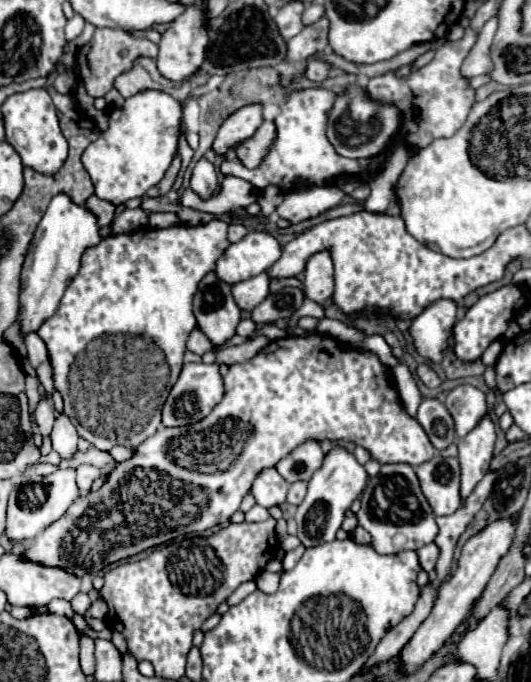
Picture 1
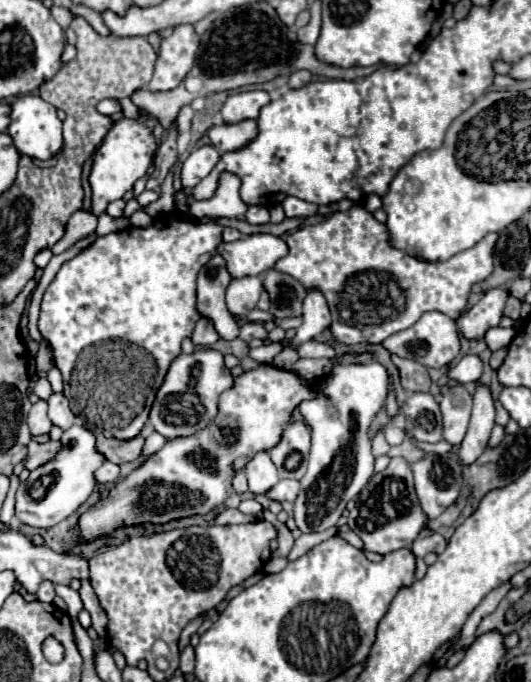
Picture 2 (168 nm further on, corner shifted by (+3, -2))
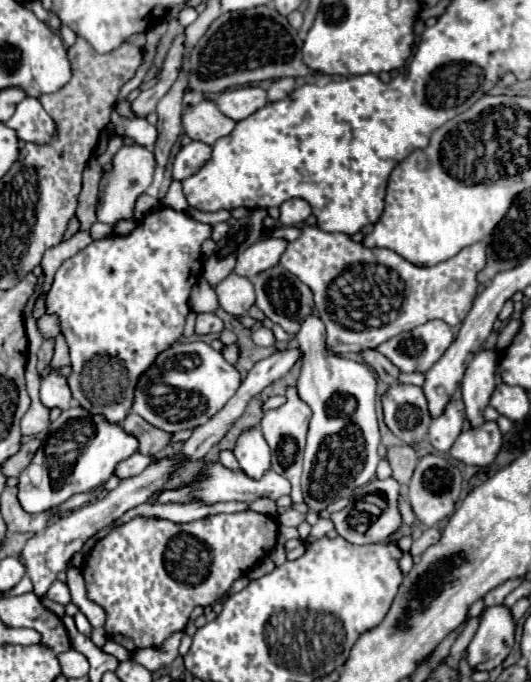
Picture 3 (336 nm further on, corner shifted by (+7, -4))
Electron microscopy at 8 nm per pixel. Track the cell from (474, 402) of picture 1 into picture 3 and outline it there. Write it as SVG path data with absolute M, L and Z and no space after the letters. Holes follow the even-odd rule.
M451 400L443 414L433 418L431 426L429 426L429 442L439 450L439 452L447 452L453 442L457 440L457 436L463 430L463 422L465 422L465 408L461 400Z

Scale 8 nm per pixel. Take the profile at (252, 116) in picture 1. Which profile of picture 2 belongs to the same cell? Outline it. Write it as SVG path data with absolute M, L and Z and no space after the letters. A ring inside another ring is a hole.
M251 90L251 92L235 92L229 94L221 108L223 122L235 124L241 120L255 120L259 116L259 110L271 102L271 96L265 90Z

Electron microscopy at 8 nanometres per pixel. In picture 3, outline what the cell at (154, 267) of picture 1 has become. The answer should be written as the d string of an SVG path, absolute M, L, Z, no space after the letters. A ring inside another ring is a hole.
M157 208L153 210L149 216L145 216L143 220L137 222L137 228L127 234L127 236L117 236L117 234L111 234L107 238L101 238L101 240L93 240L85 250L77 252L73 258L65 260L61 264L61 268L57 270L55 278L53 278L53 284L51 284L51 290L47 292L47 314L55 314L59 318L59 324L61 324L61 334L65 336L65 342L69 346L69 358L71 358L71 374L67 374L67 384L73 392L73 396L79 400L79 406L93 412L93 414L101 414L109 424L121 424L127 416L127 412L131 410L133 406L133 400L135 400L135 388L137 388L137 382L139 378L155 364L157 356L171 348L183 334L183 328L185 328L185 320L191 312L191 306L189 306L189 294L191 294L191 288L193 284L199 280L201 276L201 244L211 238L211 226L209 224L203 224L203 222L197 222L193 218L189 218L185 212L179 212L179 210L173 210L173 208Z

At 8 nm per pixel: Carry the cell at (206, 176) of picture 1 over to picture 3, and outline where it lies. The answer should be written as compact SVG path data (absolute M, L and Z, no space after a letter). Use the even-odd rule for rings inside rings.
M189 142L187 146L181 148L181 152L175 156L173 162L173 178L175 180L185 180L193 176L197 170L201 170L211 158L211 148L205 146L203 142Z

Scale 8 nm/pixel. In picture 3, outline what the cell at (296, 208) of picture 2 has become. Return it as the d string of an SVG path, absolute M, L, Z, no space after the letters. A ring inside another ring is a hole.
M291 198L291 200L285 200L281 206L281 218L279 218L279 224L283 226L295 226L295 224L301 224L309 218L311 214L311 206L301 200L301 198Z

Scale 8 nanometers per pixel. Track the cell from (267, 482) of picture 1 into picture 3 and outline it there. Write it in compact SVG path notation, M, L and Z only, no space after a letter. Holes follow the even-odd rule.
M257 430L243 432L237 440L233 454L235 454L241 470L253 480L263 478L263 474L271 468L269 446L267 446L263 434Z

